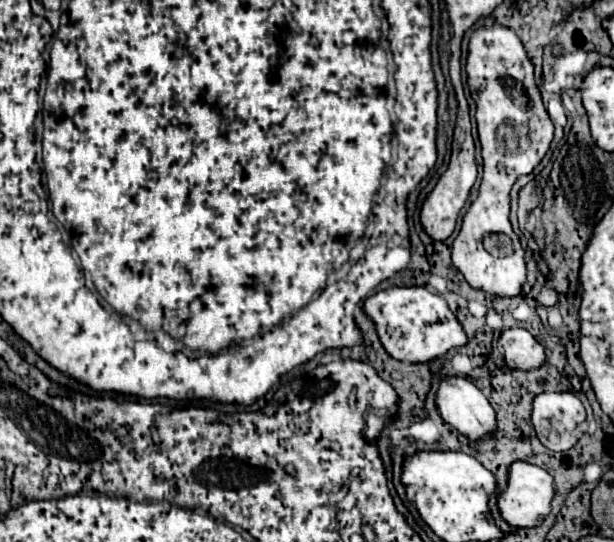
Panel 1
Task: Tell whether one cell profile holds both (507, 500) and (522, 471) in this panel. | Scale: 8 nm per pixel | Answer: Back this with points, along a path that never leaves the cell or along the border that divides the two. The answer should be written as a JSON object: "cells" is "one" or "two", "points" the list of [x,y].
{"cells":"one","points":[[515,485]]}

